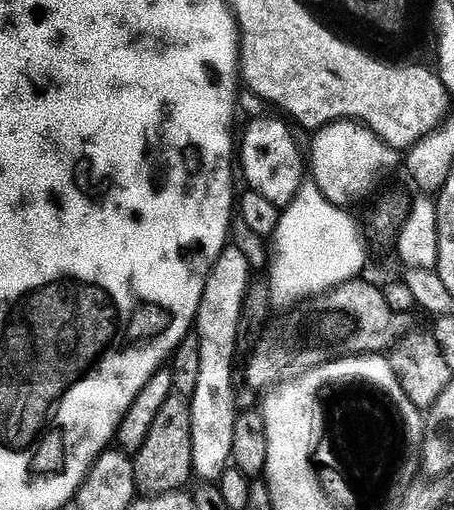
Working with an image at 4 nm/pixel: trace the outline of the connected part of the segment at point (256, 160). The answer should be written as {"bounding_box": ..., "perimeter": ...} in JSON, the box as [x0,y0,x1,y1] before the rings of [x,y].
{"bounding_box":[243,120,305,210],"perimeter":[[[255,120],[247,128],[243,136],[243,176],[247,179],[247,188],[261,194],[273,202],[273,206],[280,210],[288,208],[295,200],[295,195],[303,189],[305,177],[305,156],[299,153],[299,144],[291,137],[291,132],[279,120]]]}

